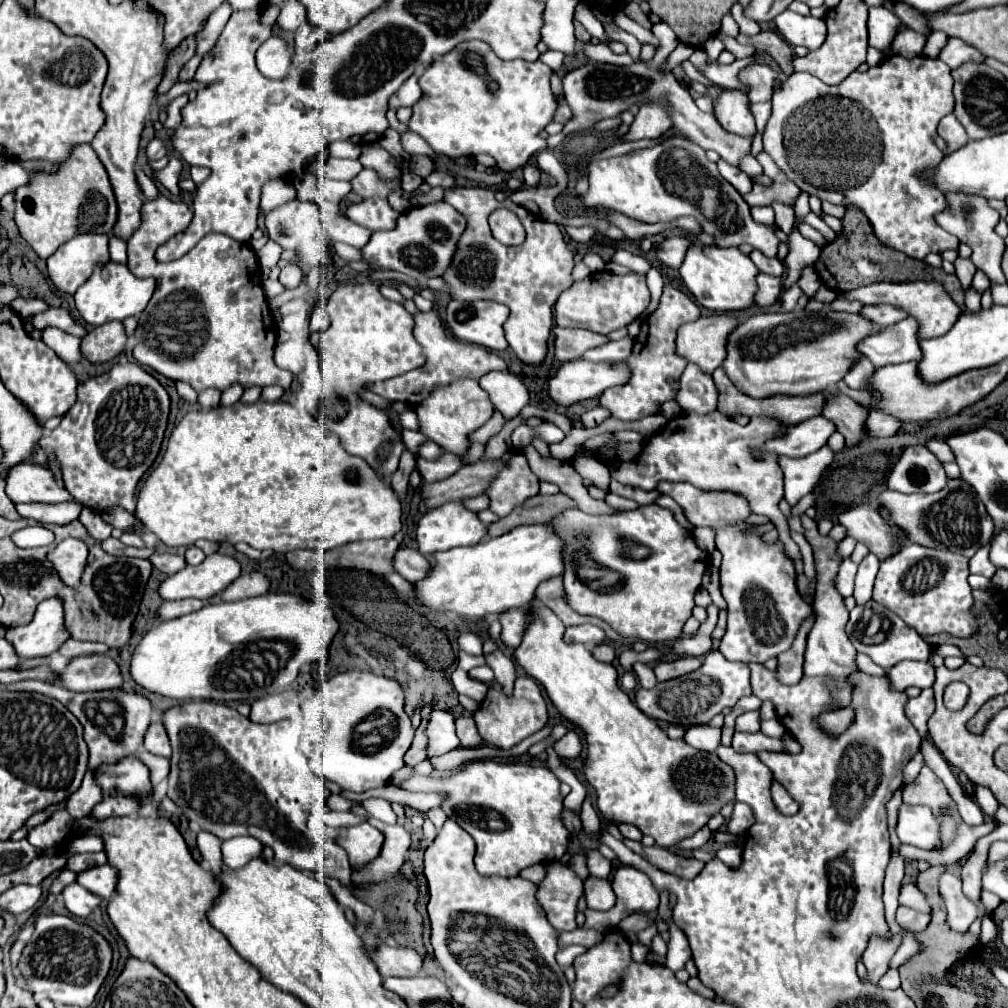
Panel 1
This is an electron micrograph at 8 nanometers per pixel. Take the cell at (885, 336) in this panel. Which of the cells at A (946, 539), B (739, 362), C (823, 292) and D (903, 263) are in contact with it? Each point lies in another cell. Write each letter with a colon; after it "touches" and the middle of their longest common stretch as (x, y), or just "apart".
A: apart
B: touches (863, 338)
C: apart
D: apart

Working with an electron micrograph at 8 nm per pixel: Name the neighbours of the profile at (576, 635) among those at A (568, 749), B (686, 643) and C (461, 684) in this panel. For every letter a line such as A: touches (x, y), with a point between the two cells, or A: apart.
A: apart
B: apart
C: apart

